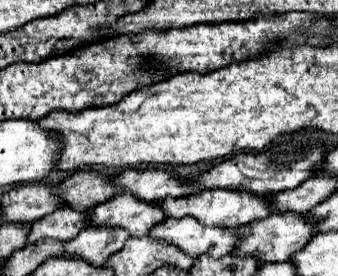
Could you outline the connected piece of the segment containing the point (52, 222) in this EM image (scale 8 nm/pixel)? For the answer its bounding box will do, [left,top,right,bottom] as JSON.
[28,206,88,244]

